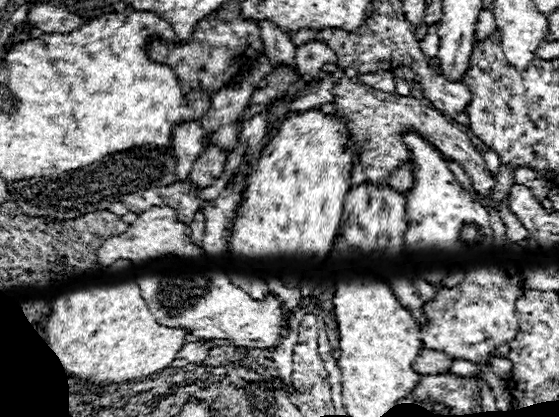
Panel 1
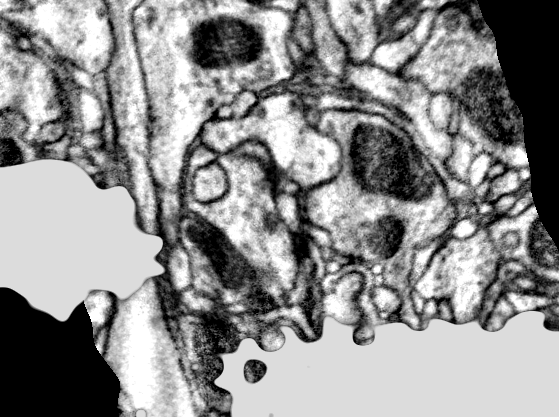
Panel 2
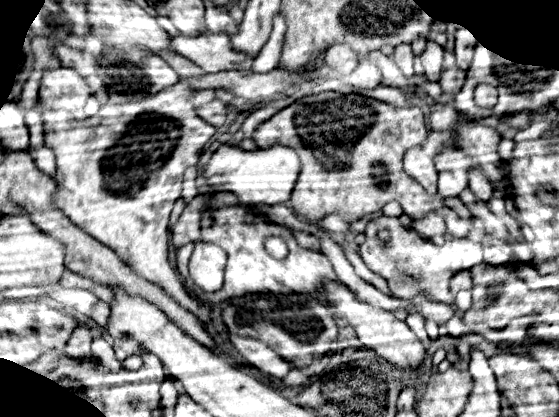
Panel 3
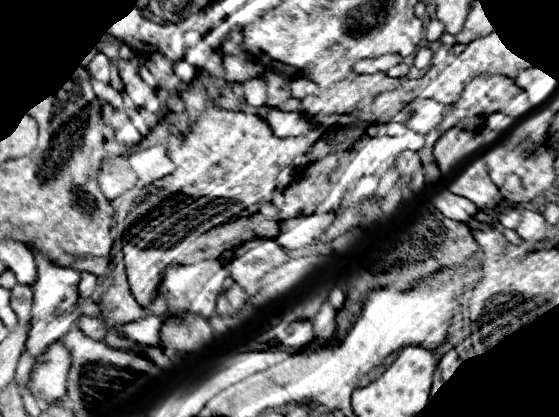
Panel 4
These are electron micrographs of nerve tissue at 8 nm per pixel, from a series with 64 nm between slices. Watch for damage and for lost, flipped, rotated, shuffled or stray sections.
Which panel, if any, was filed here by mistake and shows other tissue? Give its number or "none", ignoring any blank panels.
1

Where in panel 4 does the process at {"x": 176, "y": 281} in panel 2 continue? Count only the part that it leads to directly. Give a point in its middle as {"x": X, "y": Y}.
{"x": 293, "y": 334}

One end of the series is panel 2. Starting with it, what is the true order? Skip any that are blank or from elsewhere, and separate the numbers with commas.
2, 3, 4

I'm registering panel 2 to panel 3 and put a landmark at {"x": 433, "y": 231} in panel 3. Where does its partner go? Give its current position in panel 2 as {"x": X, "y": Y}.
{"x": 386, "y": 304}

